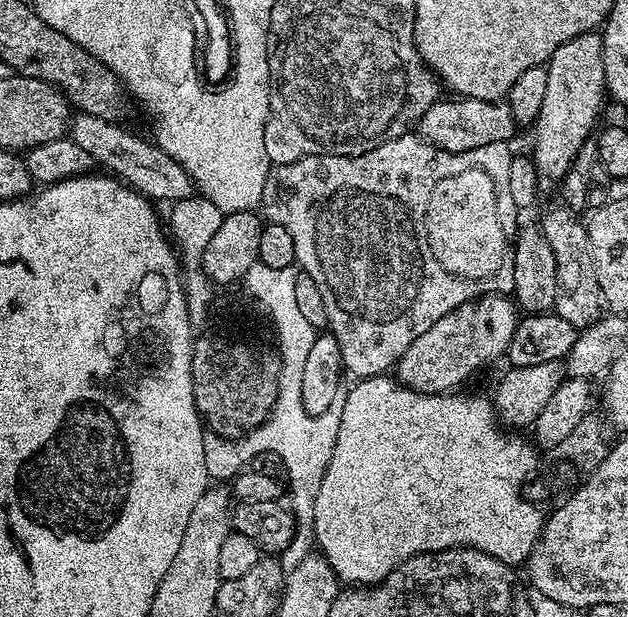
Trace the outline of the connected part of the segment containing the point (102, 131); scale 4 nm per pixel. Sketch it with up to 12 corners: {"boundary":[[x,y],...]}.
{"boundary":[[75,115],[69,139],[151,201],[193,197],[193,178],[153,139]]}

